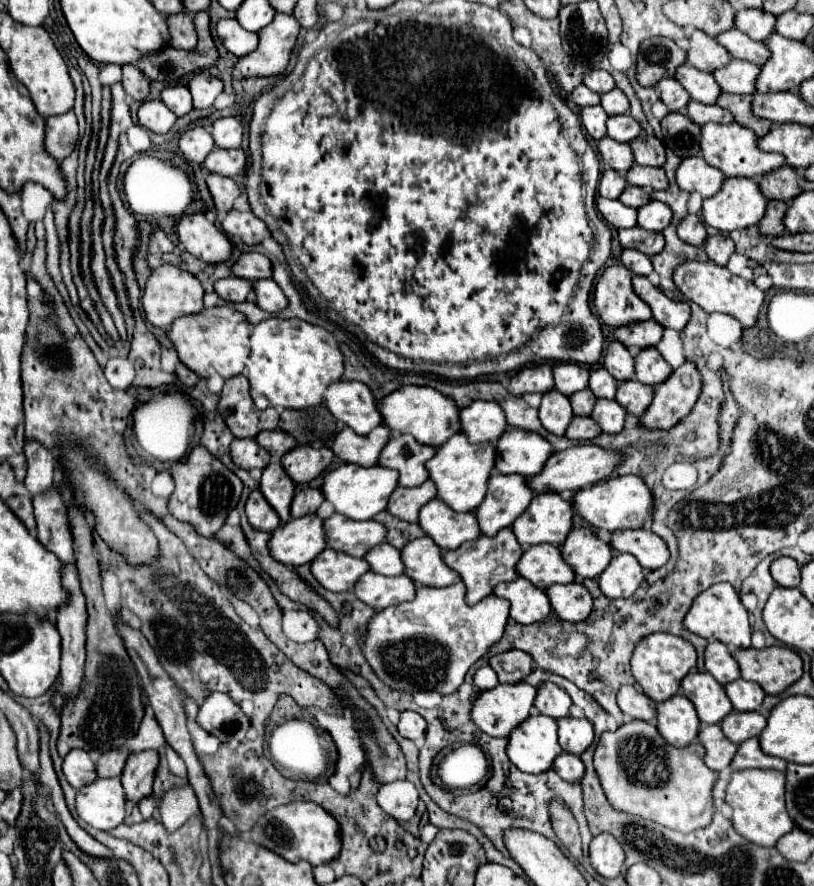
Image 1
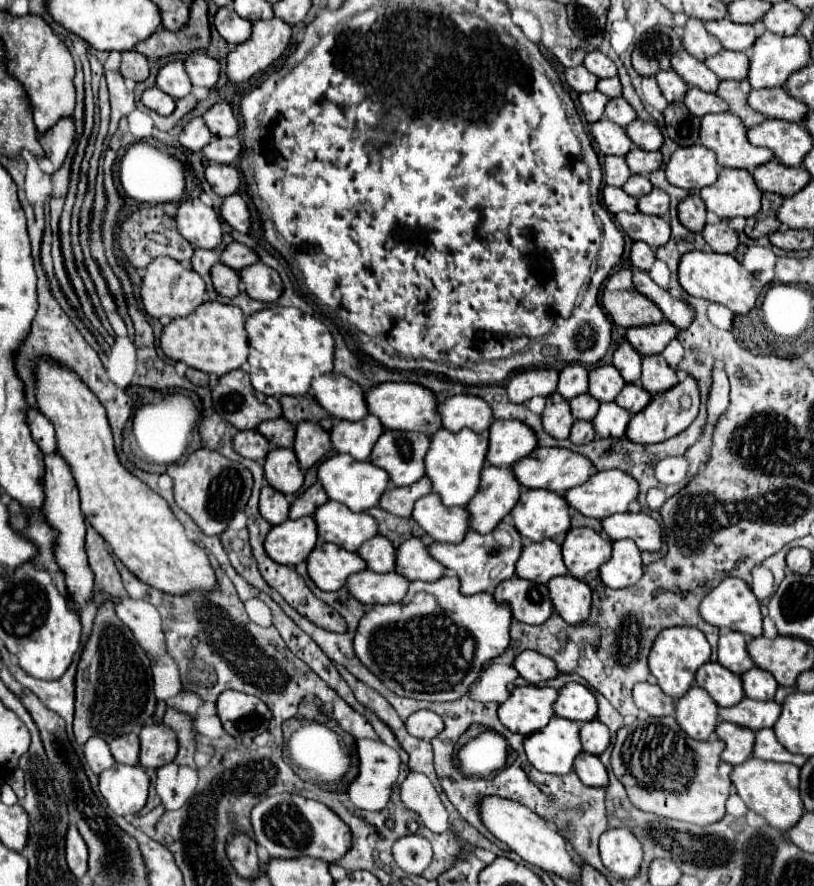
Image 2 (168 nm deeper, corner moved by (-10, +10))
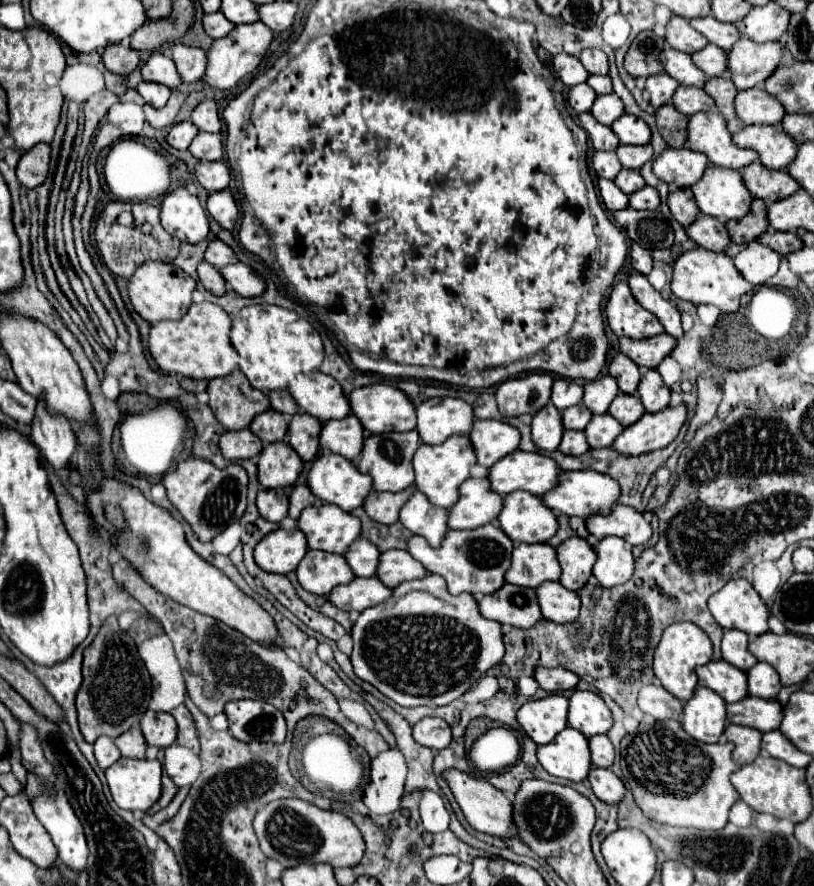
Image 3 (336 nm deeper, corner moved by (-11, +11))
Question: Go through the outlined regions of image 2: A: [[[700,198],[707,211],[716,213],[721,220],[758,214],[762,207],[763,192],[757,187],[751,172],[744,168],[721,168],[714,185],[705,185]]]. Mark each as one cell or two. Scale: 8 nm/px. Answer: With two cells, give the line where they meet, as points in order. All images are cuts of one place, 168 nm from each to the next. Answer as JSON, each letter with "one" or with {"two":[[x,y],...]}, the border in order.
{"A":"one"}

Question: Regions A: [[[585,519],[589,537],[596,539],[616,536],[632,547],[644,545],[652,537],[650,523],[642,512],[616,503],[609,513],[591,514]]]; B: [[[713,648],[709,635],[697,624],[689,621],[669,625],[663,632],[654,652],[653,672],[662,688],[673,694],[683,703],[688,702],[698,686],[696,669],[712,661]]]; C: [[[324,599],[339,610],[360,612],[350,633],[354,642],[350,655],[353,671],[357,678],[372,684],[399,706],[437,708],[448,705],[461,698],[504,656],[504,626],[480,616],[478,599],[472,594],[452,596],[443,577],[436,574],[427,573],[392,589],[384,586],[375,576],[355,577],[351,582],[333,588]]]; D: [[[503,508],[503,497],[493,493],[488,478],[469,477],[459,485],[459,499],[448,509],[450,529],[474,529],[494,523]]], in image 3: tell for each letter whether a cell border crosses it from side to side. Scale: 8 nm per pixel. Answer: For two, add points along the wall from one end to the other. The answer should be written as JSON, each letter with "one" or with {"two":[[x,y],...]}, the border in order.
{"A":"one","B":"one","C":{"two":[[392,589],[386,599],[366,607],[360,613]]},"D":"one"}

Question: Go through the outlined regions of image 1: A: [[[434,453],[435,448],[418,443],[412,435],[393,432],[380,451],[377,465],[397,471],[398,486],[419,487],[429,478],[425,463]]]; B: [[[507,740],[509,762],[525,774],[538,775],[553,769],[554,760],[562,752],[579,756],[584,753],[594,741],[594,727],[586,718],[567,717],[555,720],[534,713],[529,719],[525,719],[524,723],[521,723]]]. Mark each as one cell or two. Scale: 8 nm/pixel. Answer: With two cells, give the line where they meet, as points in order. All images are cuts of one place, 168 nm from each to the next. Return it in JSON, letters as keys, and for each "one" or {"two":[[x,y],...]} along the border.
{"A":"one","B":{"two":[[557,720],[558,744],[563,751]]}}

